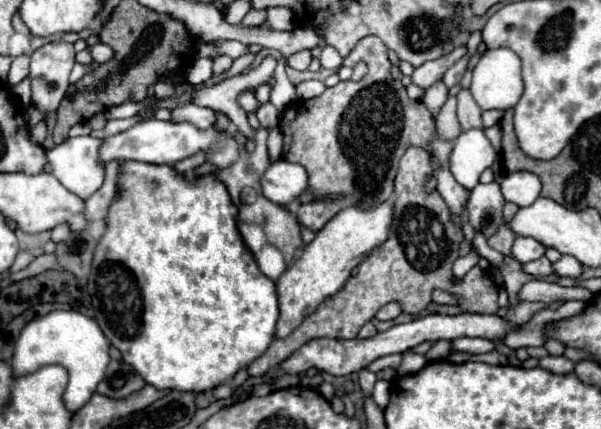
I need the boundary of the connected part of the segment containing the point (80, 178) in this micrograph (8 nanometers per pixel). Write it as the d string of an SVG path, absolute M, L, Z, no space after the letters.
M79 136L79 138L67 138L59 146L55 146L53 150L47 150L47 158L49 158L49 164L53 166L55 178L69 192L77 194L83 200L87 200L89 196L93 196L101 188L101 184L105 180L105 164L99 160L99 148L101 148L101 144L103 144L101 138Z

